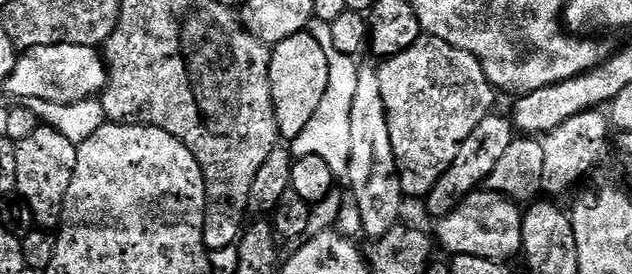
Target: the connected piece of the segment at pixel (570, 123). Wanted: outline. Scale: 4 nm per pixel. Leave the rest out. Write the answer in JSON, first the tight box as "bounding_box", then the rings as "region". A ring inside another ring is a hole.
{"bounding_box":[542,108,610,195],"region":[[[597,108],[578,112],[578,116],[570,116],[566,124],[558,124],[550,133],[543,135],[544,147],[542,167],[542,191],[545,195],[568,194],[592,169],[604,150],[604,145],[609,145],[610,119],[603,109]]]}

